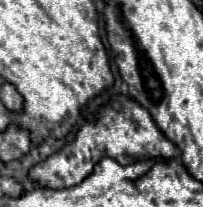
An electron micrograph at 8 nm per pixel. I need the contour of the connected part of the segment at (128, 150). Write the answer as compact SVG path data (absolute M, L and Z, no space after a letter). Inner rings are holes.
M115 95L105 103L97 121L83 123L73 141L49 155L45 161L33 165L29 169L29 179L41 187L65 189L83 181L101 157L113 157L121 165L129 165L143 159L173 159L179 155L179 147L161 133L147 109L143 109L133 97Z

